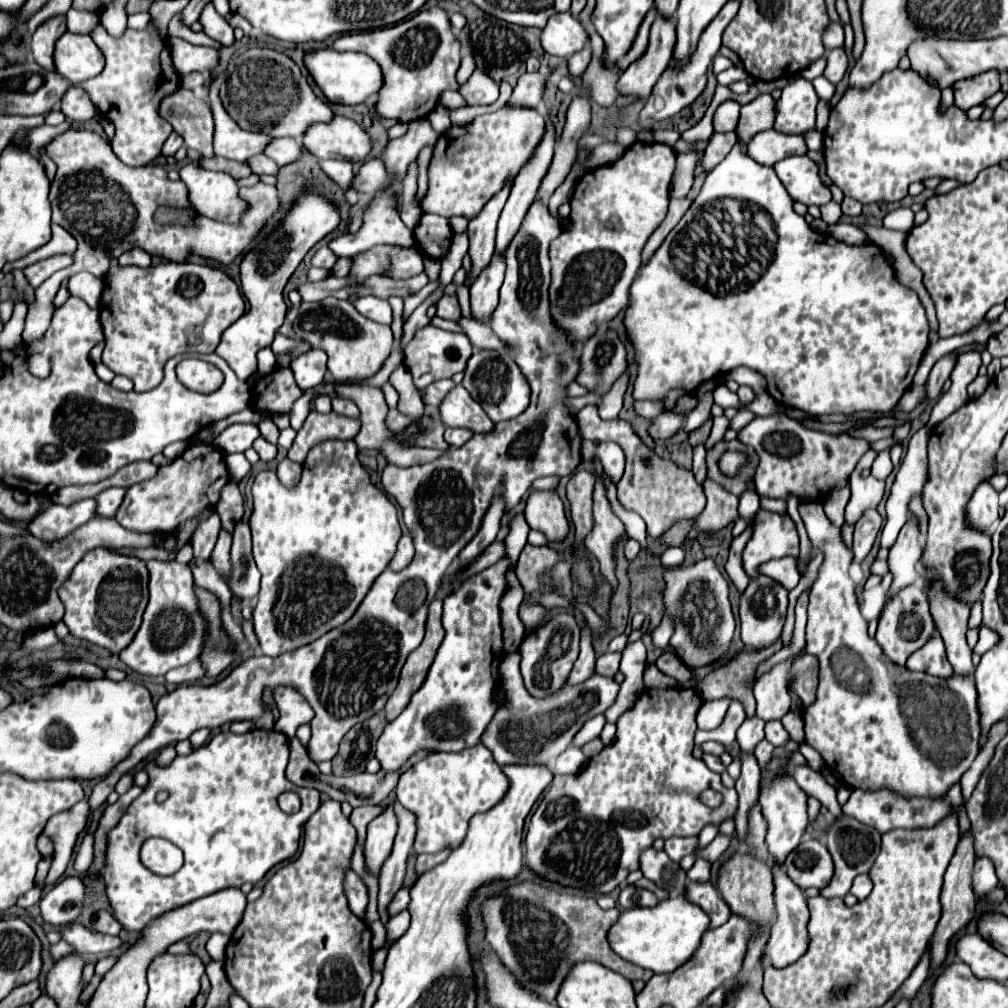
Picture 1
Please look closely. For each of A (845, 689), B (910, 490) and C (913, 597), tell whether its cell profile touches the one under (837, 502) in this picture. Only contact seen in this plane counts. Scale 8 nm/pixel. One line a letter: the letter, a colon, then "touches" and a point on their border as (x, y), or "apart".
A: touches (828, 517)
B: apart
C: apart

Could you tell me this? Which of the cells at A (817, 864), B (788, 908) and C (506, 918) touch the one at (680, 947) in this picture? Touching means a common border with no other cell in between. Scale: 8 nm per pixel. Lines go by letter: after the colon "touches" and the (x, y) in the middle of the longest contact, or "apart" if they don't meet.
A: apart
B: apart
C: touches (619, 954)

